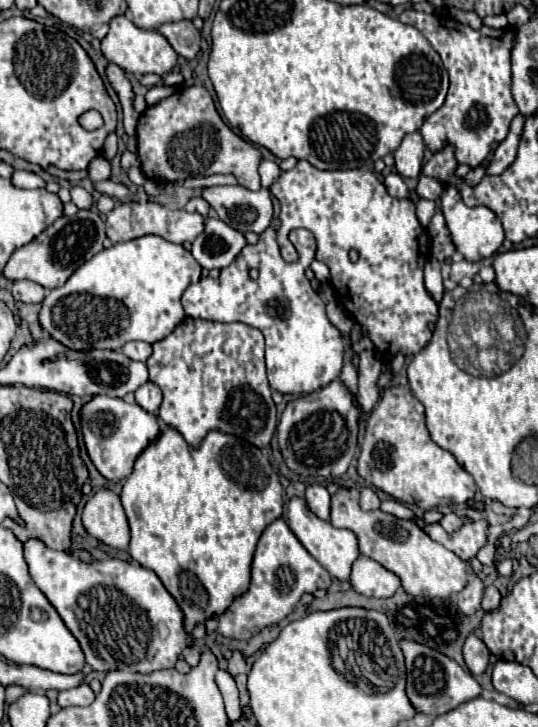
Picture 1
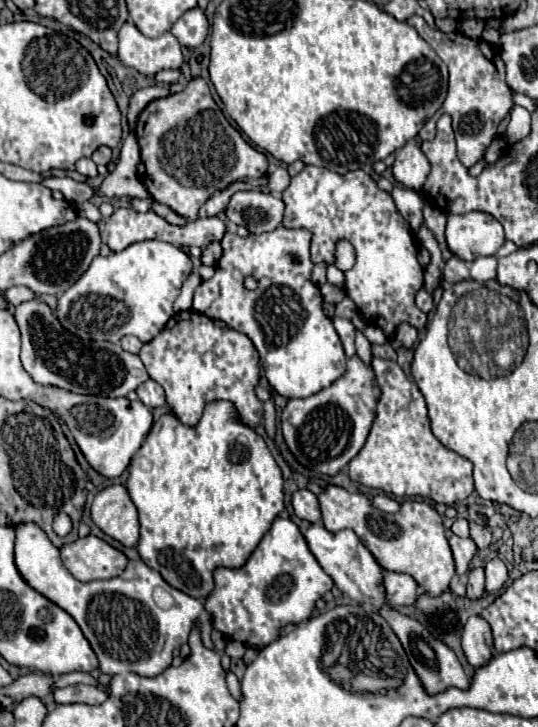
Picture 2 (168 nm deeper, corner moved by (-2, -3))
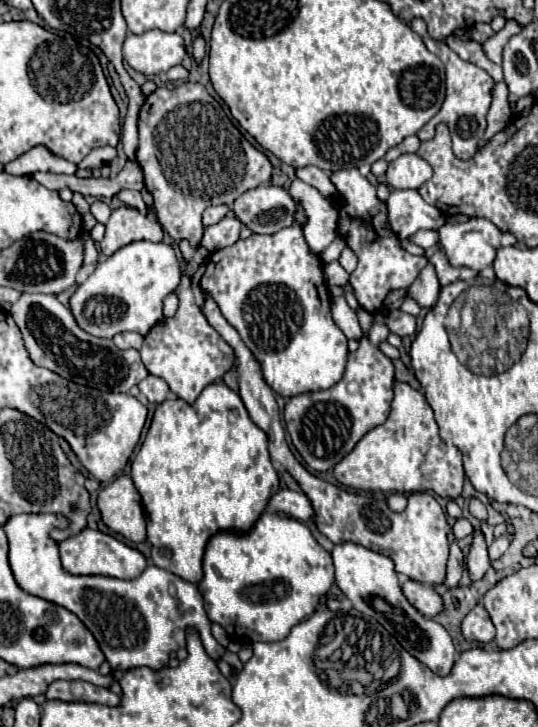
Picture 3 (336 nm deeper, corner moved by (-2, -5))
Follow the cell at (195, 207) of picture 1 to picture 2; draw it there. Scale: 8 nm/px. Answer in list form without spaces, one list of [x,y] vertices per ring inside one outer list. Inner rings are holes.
[[[234,183],[234,185],[230,185],[228,189],[214,193],[214,195],[202,205],[202,209],[200,209],[200,217],[220,215],[220,213],[226,209],[230,197],[232,197],[236,191],[242,191],[242,189],[246,189],[246,183]]]

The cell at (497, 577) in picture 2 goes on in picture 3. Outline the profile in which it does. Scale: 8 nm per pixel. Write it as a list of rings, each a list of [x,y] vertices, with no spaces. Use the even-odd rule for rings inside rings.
[[[502,535],[502,537],[494,539],[494,543],[488,547],[490,561],[498,561],[498,559],[500,559],[500,557],[506,553],[506,549],[508,549],[510,541],[512,541],[512,535]]]

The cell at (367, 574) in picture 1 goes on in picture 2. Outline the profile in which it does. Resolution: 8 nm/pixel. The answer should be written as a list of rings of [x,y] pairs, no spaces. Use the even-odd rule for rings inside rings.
[[[384,573],[384,587],[390,605],[414,605],[418,599],[418,583],[404,573]]]

